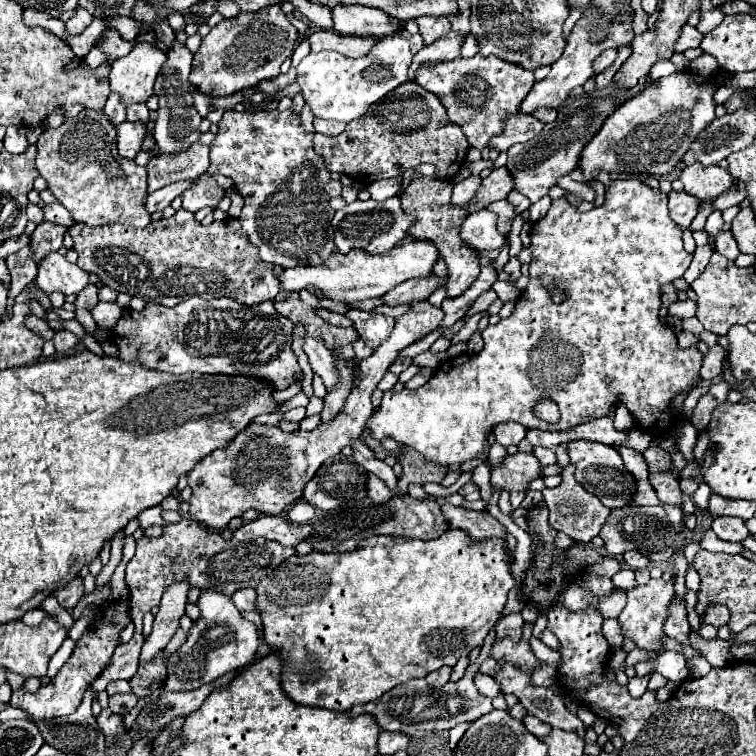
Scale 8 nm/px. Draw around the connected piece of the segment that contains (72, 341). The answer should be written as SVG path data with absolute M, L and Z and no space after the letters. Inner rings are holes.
M56 331L52 341L54 341L54 347L56 347L58 355L66 355L70 349L74 349L78 345L78 339L70 331Z

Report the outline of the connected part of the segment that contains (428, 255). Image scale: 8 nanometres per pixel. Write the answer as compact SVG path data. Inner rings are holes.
M406 241L382 255L370 255L368 251L348 251L342 255L334 249L330 259L320 265L296 265L278 273L280 291L304 291L308 287L318 289L326 299L332 301L364 301L386 295L398 283L404 283L414 277L426 277L432 273L432 265L438 259L438 249L430 241Z

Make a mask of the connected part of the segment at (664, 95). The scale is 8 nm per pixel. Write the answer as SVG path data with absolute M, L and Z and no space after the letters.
M692 71L668 75L650 83L640 95L624 101L586 143L580 153L578 167L584 173L584 183L596 181L600 171L610 175L666 175L688 151L696 135L714 121L714 77L702 77Z

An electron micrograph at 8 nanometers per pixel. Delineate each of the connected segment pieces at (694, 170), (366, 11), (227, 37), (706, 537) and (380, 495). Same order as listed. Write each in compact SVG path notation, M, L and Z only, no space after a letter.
M700 163L684 167L680 181L684 183L684 191L698 197L700 201L716 199L732 185L732 177L726 169L718 165L704 167Z
M354 5L354 7L334 7L334 31L342 35L370 35L370 37L386 37L400 33L404 29L404 21L392 19L382 9Z
M268 5L254 13L238 13L236 17L224 19L222 23L212 27L210 33L202 39L200 49L194 53L190 83L208 97L224 97L224 95L232 95L232 93L238 93L248 87L256 87L260 81L280 75L280 65L292 55L292 51L298 43L298 37L300 37L300 33L282 13L280 5Z
M706 529L700 535L700 547L708 549L708 551L722 551L722 553L740 553L744 547L742 543L730 543L730 541L722 541L712 529Z
M368 475L368 497L376 503L376 505L384 505L392 499L392 491L376 477L376 475Z

